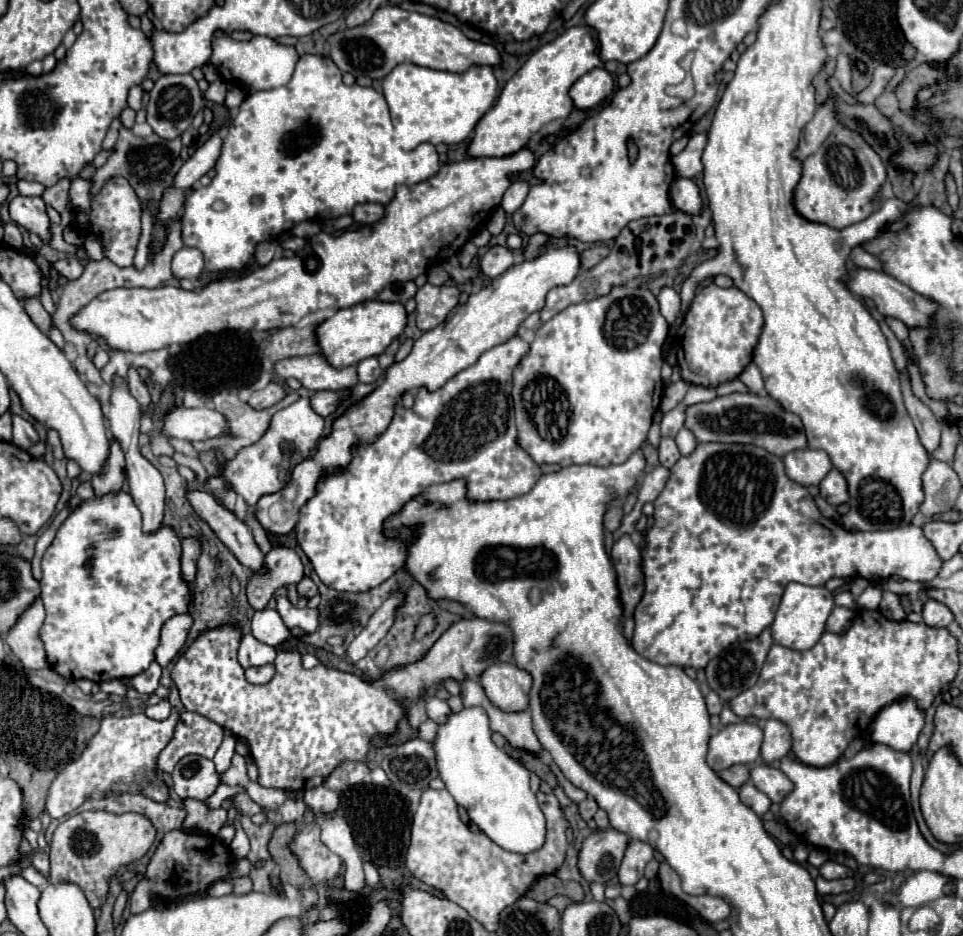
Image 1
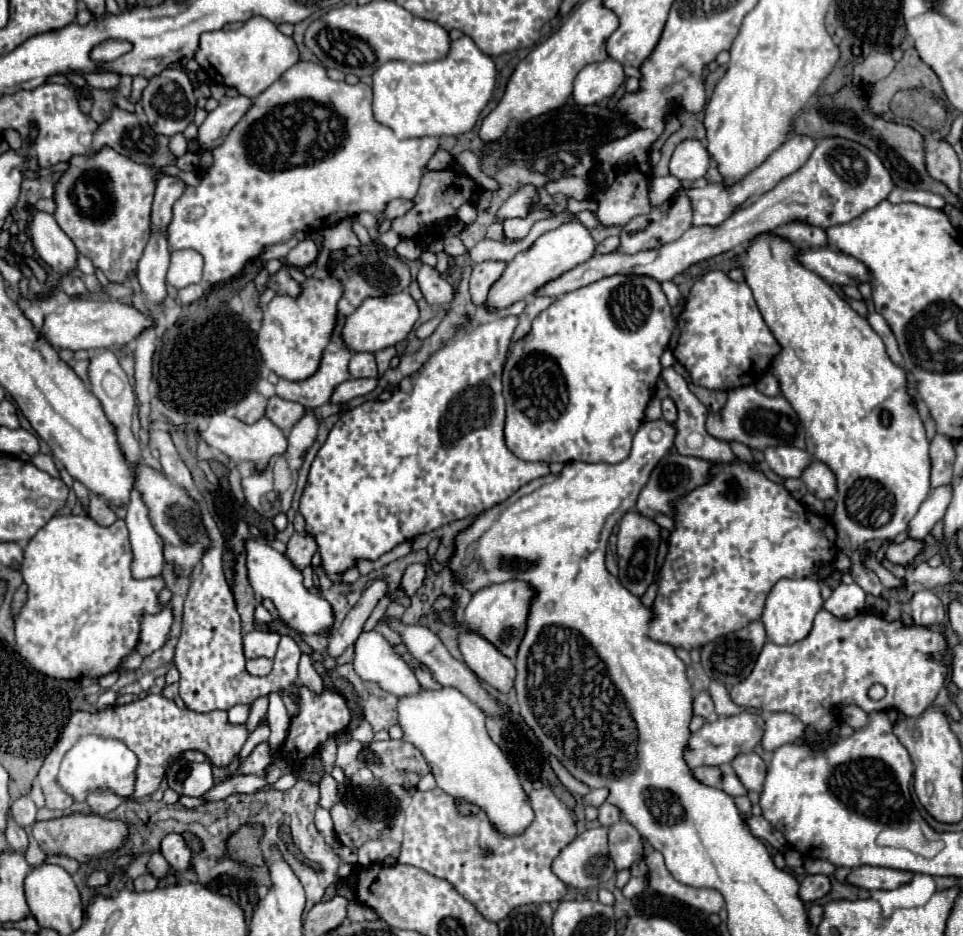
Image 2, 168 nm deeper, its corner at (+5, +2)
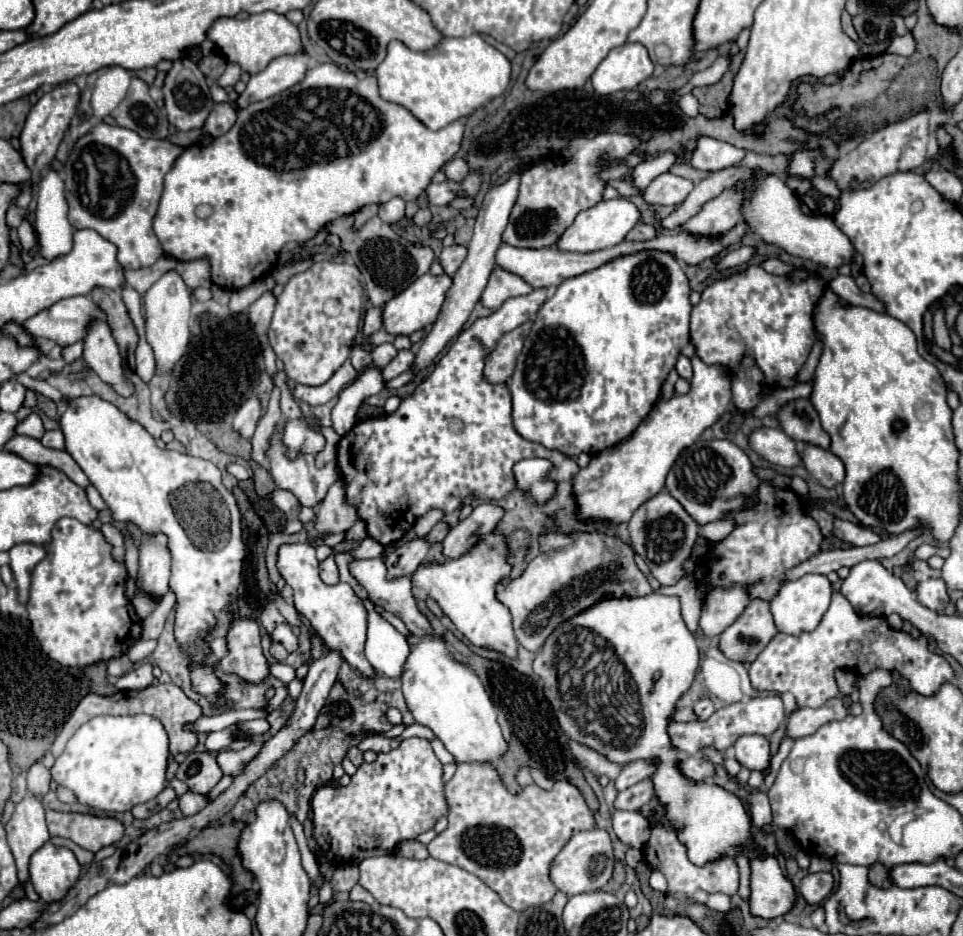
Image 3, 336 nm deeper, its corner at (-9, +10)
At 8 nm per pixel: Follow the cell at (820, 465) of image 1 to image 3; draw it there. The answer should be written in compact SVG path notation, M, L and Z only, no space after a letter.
M776 428L754 430L750 434L750 446L770 464L782 468L796 468L802 458L802 452L796 448L796 442Z

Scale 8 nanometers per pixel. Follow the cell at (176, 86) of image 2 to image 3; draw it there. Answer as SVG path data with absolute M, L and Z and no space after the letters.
M180 60L180 62L182 70L176 70L174 64L168 70L162 92L164 92L168 122L178 130L188 132L204 124L214 102L210 100L210 88L200 68L190 60Z

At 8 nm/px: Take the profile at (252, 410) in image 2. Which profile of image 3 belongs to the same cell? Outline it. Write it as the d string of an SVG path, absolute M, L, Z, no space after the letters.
M258 398L246 400L246 402L240 406L240 410L236 412L234 430L236 430L240 436L244 436L244 438L252 438L260 414L262 414L262 402L260 402Z

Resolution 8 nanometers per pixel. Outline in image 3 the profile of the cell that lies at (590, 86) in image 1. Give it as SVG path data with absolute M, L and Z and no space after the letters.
M622 44L608 52L592 74L592 86L598 94L632 90L654 70L652 60L642 44Z

